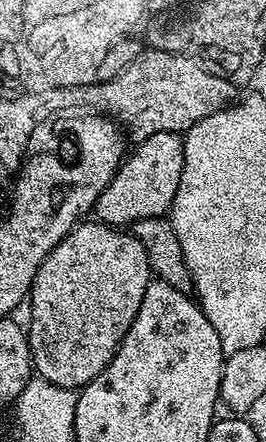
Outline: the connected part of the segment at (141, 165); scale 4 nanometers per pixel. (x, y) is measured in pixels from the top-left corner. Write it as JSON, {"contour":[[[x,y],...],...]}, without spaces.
{"contour":[[[178,132],[155,133],[140,140],[137,147],[128,152],[121,167],[111,177],[107,189],[99,193],[95,215],[100,222],[118,229],[143,221],[147,217],[165,217],[170,214],[179,181],[183,177],[184,138]]]}

